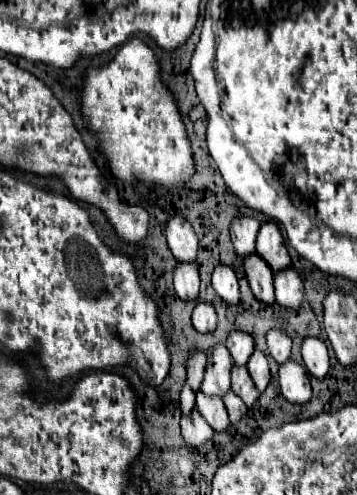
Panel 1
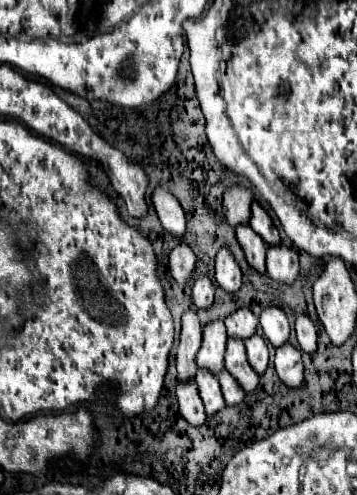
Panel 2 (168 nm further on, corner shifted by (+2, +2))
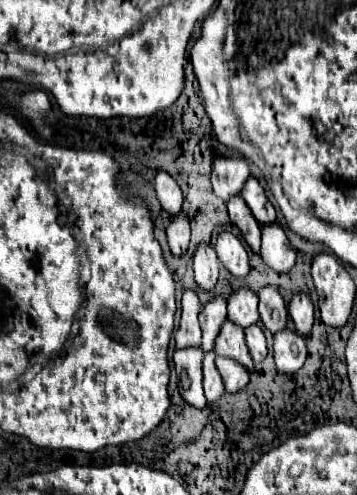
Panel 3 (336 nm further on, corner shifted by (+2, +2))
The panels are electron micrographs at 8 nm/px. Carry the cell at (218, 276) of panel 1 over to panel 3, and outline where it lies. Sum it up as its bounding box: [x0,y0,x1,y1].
[216,233,250,277]

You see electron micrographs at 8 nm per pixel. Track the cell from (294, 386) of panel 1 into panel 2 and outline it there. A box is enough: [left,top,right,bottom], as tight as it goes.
[274,343,304,387]

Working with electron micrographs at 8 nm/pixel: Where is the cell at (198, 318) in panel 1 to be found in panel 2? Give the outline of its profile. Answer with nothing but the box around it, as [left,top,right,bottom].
[192,275,214,309]

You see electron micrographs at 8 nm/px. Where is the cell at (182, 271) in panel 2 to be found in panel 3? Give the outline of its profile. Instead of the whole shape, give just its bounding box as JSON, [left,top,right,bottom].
[166,213,190,257]

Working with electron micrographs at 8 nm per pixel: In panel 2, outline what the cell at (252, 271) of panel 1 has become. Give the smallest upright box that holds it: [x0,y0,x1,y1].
[236,225,266,273]

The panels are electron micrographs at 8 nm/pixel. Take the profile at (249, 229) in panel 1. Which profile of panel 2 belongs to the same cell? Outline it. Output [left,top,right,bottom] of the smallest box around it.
[224,183,252,227]

